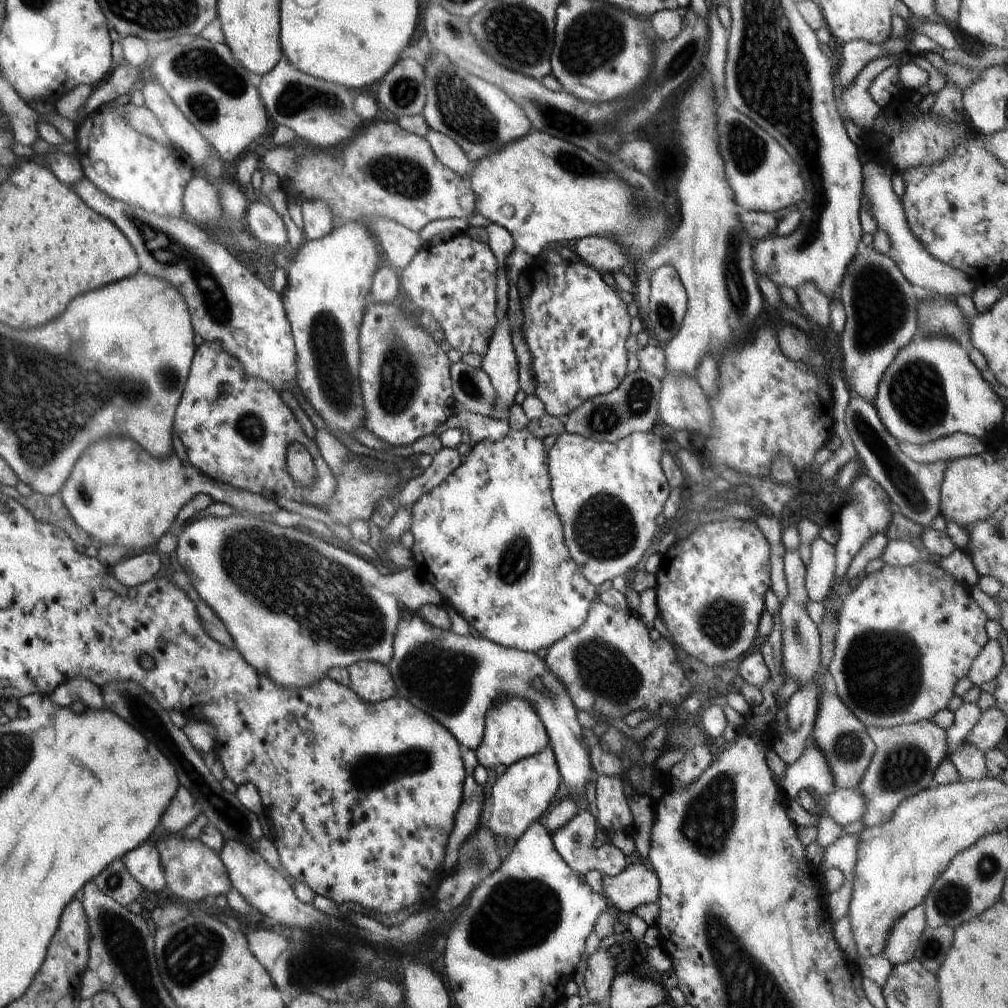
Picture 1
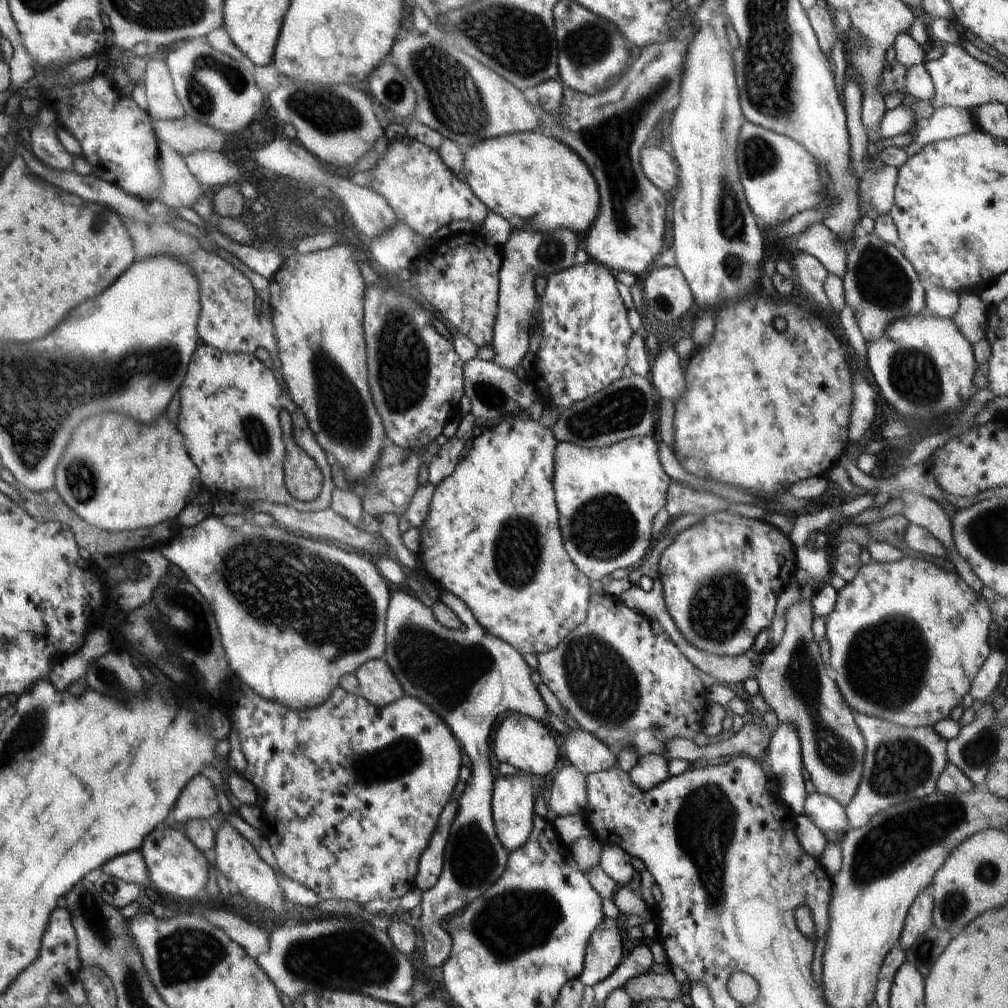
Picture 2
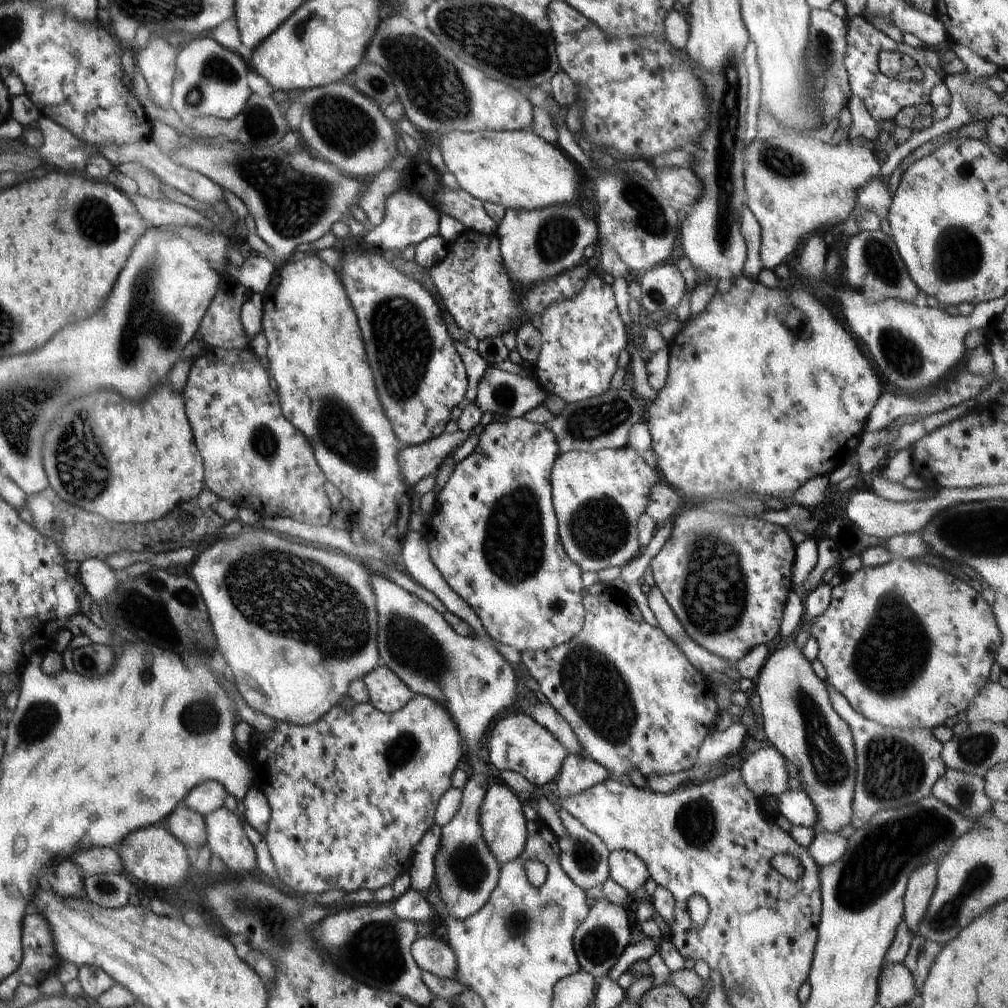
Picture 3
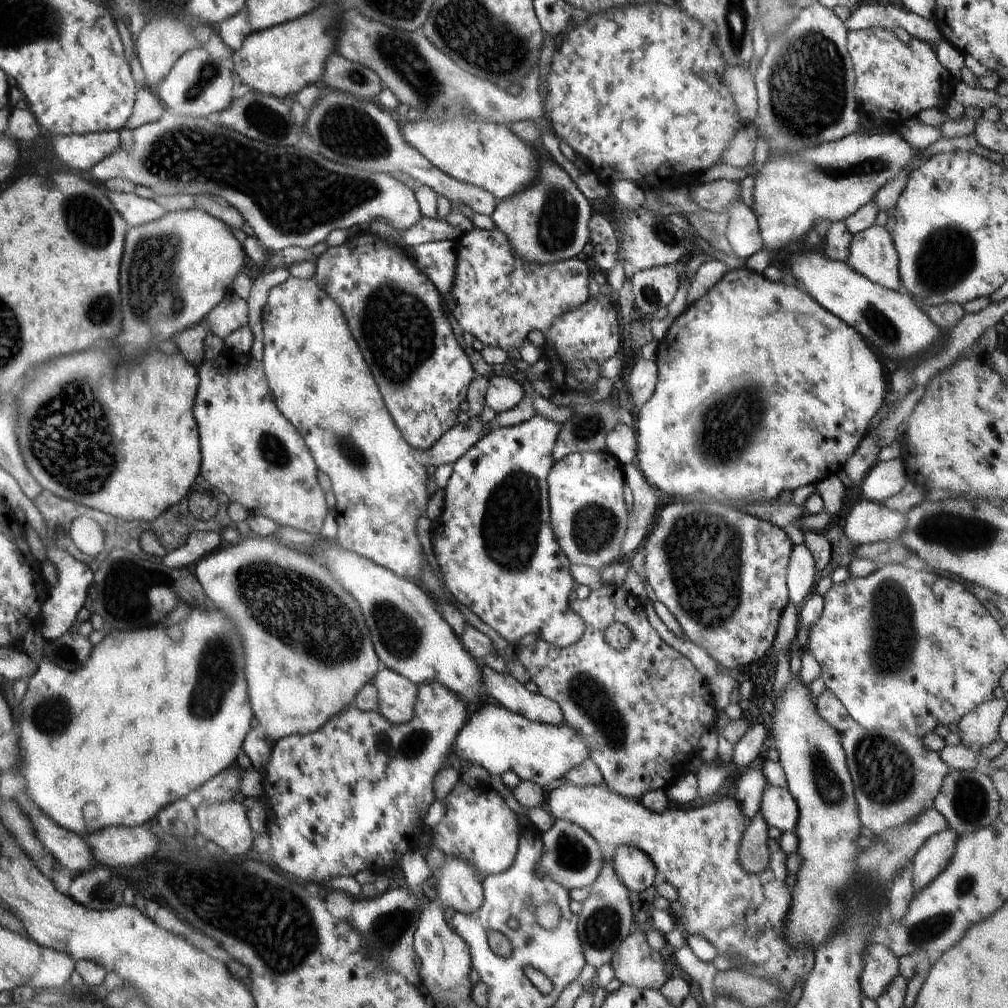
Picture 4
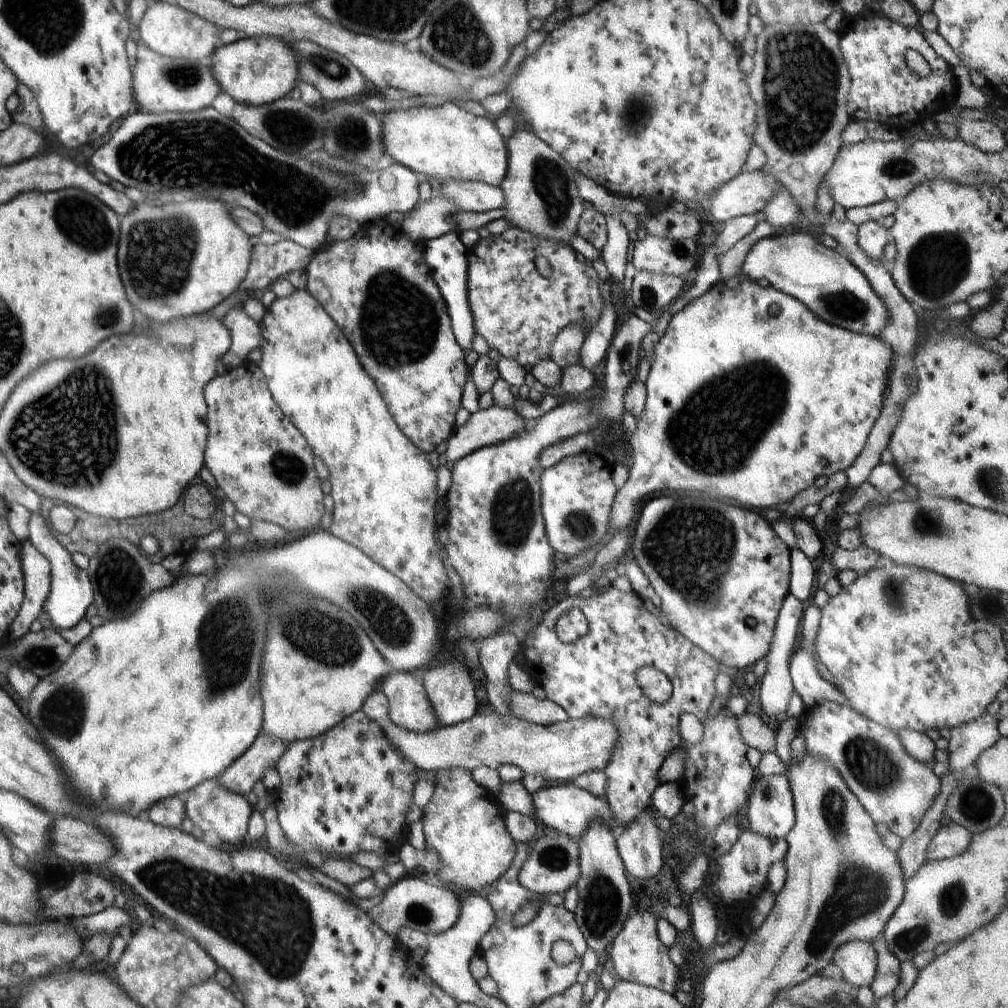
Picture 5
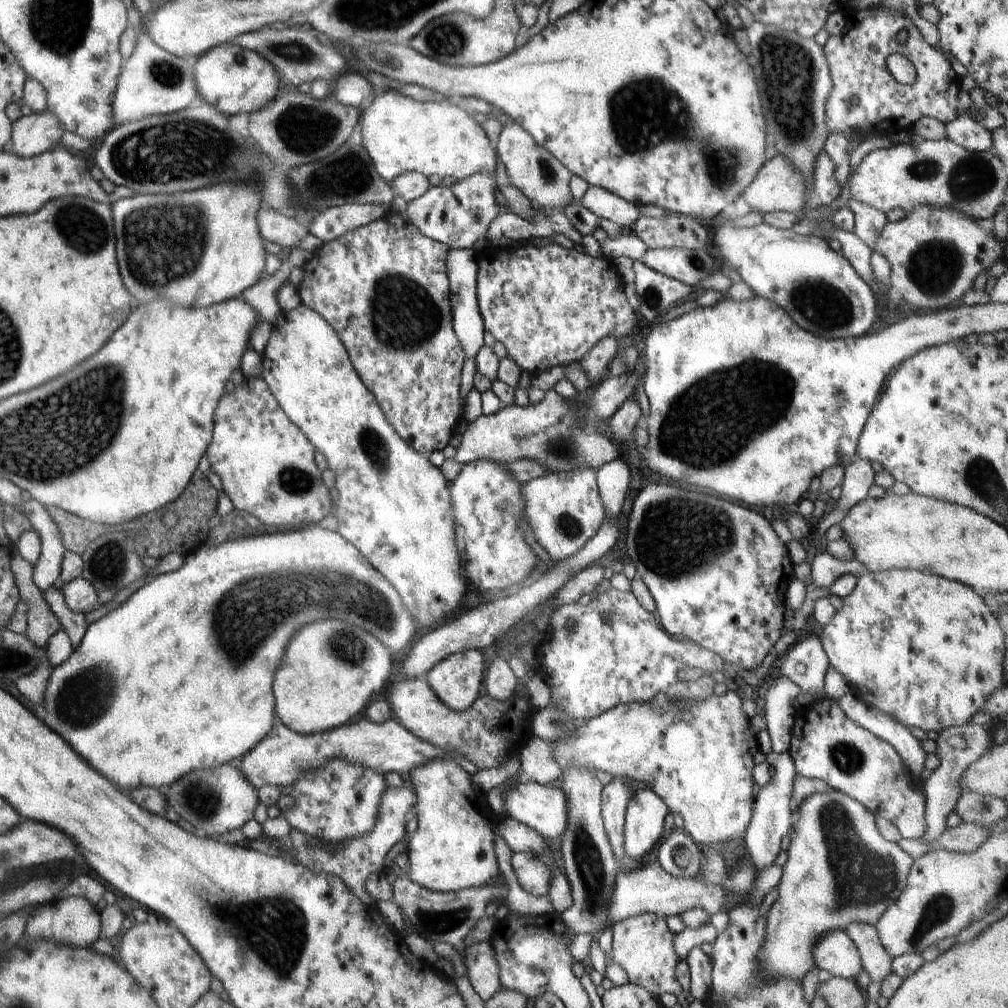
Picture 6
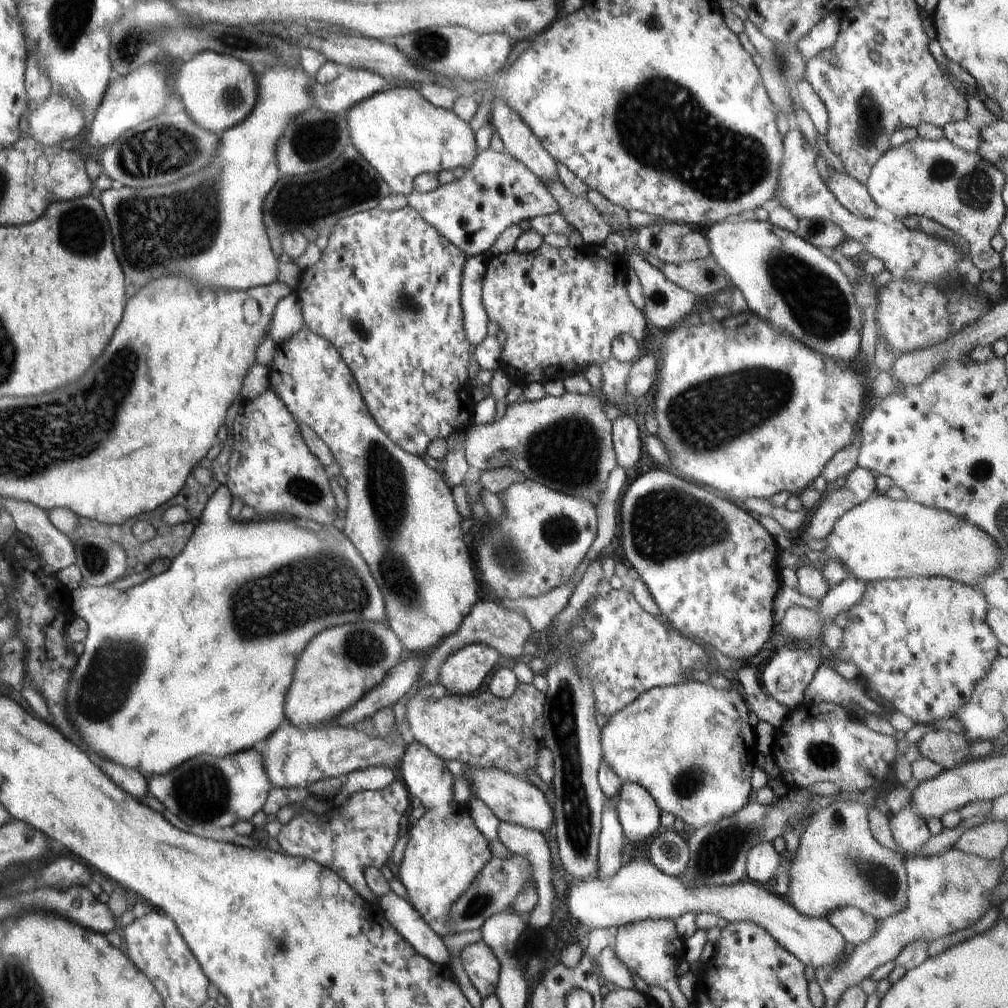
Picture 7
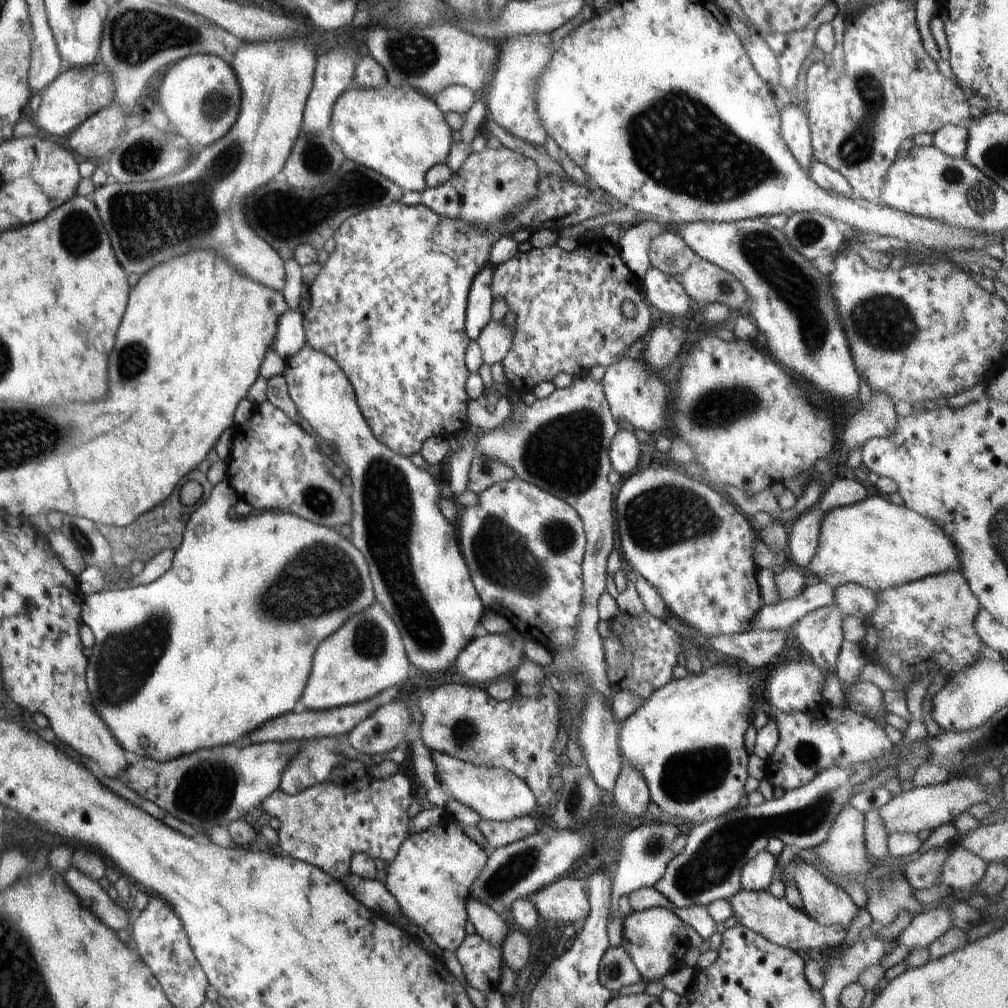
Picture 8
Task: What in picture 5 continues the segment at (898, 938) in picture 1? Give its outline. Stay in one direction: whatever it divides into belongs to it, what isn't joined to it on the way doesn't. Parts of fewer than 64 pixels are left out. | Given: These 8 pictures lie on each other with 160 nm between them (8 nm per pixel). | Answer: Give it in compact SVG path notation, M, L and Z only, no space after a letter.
M950 823L943 826L934 834L926 850L926 862L938 862L948 860L966 852L972 835L962 826Z

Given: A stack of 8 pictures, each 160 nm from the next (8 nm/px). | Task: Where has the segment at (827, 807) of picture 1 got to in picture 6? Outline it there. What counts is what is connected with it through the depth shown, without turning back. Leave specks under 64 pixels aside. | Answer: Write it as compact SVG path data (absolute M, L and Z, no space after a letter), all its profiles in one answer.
M770 752L766 754L766 762L768 766L774 770L774 776L766 784L766 786L756 787L753 796L753 812L751 822L744 836L744 845L746 857L750 858L752 866L756 871L772 866L775 858L782 851L781 842L784 836L788 836L791 828L794 826L794 814L790 810L790 802L792 802L792 792L794 792L795 767L792 758L788 752L776 754Z

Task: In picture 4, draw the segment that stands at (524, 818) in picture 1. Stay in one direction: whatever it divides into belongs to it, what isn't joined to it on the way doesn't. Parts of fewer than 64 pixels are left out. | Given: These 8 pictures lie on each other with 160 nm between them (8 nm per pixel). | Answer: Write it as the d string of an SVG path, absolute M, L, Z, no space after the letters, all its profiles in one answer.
M462 779L444 798L444 816L433 828L433 844L450 856L462 856L486 879L512 867L518 852L521 827L506 800L488 785L471 787Z

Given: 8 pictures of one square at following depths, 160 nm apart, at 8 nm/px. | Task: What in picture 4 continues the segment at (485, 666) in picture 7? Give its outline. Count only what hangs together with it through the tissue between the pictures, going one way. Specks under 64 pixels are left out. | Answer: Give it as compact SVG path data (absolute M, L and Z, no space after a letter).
M434 681L430 682L430 684L420 684L417 688L418 693L416 704L414 704L414 716L406 724L395 724L389 722L378 712L362 711L354 706L350 706L349 709L330 718L316 732L284 736L284 738L274 744L274 748L270 752L268 766L261 774L263 776L263 798L266 800L267 836L270 838L274 868L280 874L284 872L286 876L300 878L310 888L314 888L318 884L326 884L329 880L336 878L354 878L358 872L374 872L374 875L377 877L388 876L396 873L401 868L402 856L406 852L417 850L417 838L424 832L424 828L427 826L424 822L426 812L436 800L434 798L434 776L437 776L440 770L448 766L448 757L452 752L452 748L454 748L454 740L460 734L462 726L467 724L466 716L468 716L468 705L464 704L464 700L458 700L458 696L454 696L454 692L450 692L446 686Z

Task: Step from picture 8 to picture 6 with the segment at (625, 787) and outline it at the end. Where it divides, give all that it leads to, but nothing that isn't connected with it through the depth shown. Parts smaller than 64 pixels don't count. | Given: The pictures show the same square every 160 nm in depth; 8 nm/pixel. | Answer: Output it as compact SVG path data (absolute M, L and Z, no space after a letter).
M652 790L634 792L626 812L623 834L625 856L636 861L647 856L662 838L664 820L669 813L664 800Z

